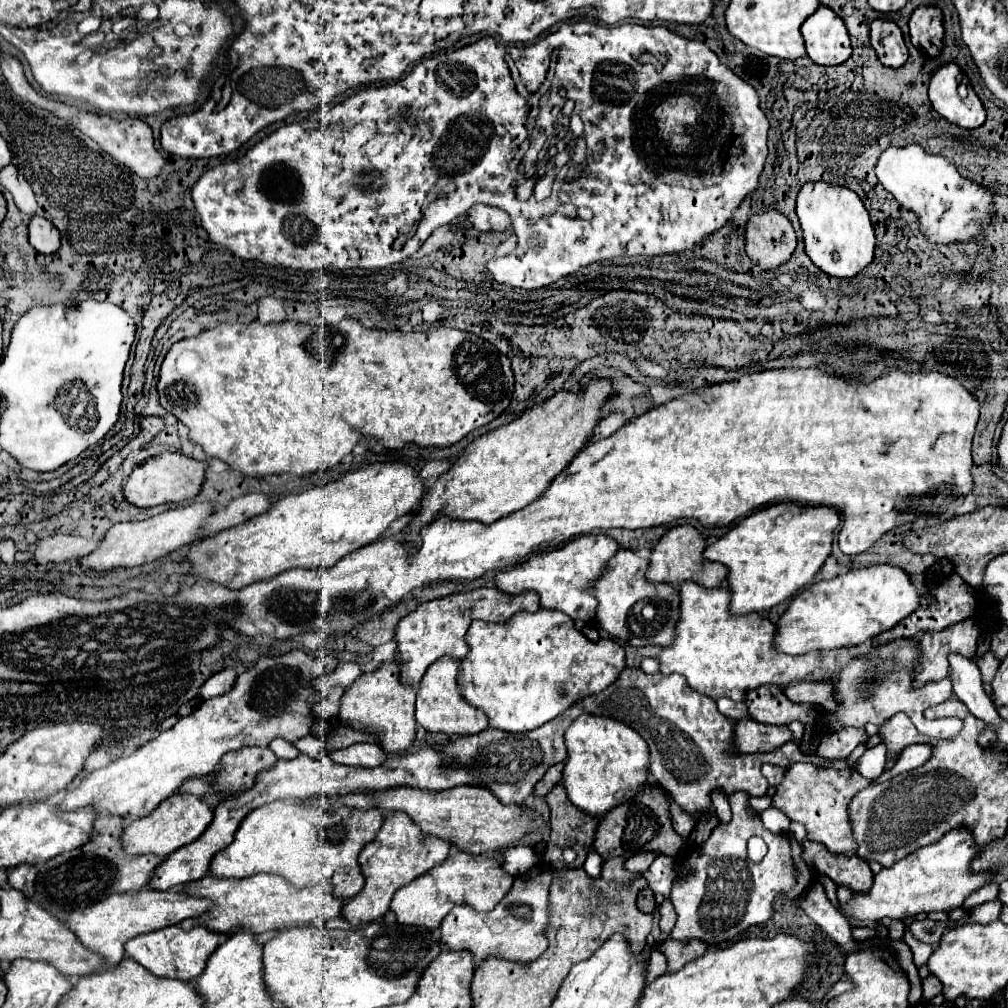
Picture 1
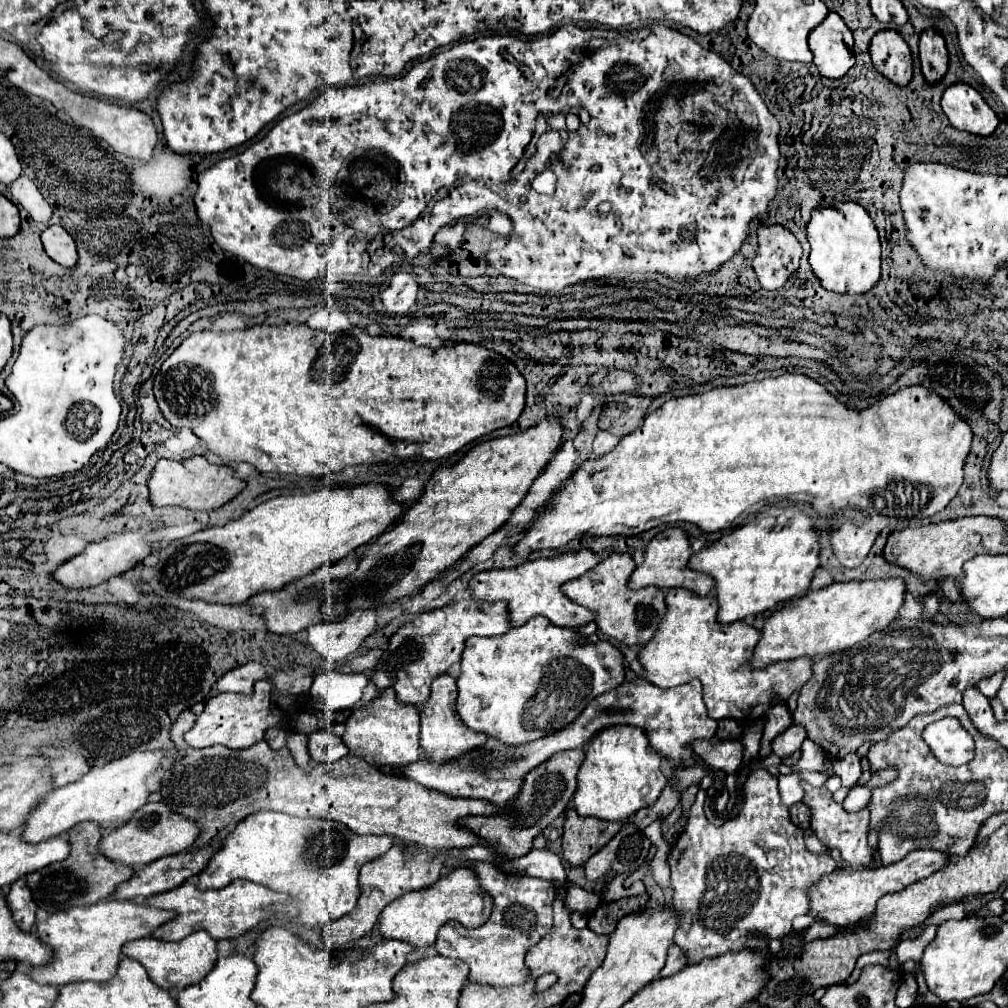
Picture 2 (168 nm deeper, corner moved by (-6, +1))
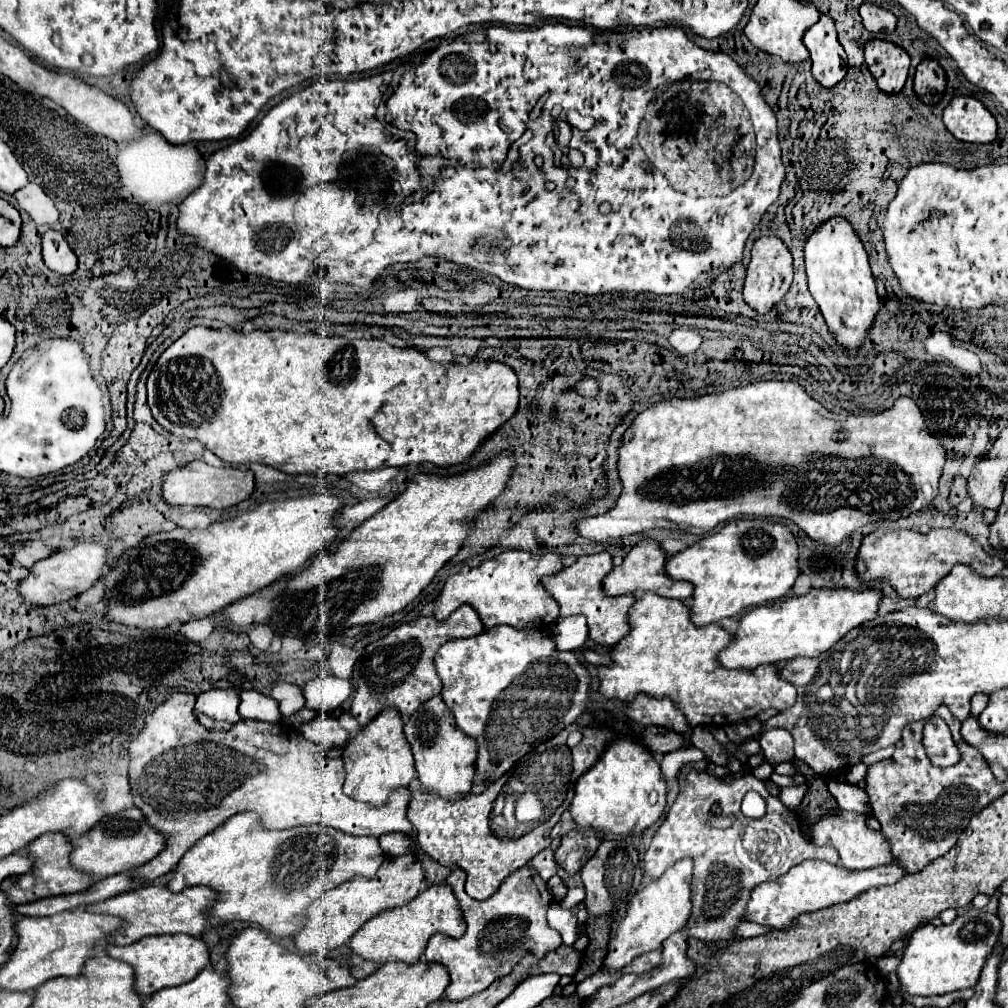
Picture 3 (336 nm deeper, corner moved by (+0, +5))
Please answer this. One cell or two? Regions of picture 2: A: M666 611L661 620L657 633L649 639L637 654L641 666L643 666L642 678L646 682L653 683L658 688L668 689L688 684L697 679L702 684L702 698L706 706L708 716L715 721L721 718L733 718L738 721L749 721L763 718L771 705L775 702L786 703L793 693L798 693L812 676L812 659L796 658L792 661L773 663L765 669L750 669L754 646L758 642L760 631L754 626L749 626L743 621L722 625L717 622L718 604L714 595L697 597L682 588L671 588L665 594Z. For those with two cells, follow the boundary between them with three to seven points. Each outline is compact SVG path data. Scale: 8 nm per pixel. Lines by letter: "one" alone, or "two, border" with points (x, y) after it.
A: one

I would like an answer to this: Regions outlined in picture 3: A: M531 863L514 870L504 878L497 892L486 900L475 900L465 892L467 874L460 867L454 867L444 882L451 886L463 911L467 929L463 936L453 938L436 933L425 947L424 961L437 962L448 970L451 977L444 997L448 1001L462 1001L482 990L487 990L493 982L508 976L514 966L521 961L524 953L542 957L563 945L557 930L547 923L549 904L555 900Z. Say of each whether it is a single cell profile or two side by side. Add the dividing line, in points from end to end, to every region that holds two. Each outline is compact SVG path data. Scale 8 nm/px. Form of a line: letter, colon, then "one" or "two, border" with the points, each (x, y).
A: one

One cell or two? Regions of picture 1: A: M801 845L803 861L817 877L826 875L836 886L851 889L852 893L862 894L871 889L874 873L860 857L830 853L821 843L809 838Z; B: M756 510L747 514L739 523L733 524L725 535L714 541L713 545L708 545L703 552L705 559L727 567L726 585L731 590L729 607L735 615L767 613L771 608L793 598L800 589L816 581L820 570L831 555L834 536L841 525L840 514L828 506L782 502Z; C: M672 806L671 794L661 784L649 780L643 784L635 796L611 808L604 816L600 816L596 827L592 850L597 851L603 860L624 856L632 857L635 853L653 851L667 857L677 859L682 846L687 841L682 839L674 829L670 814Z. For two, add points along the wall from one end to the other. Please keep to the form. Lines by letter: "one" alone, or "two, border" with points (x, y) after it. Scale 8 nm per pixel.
A: one
B: one
C: one

